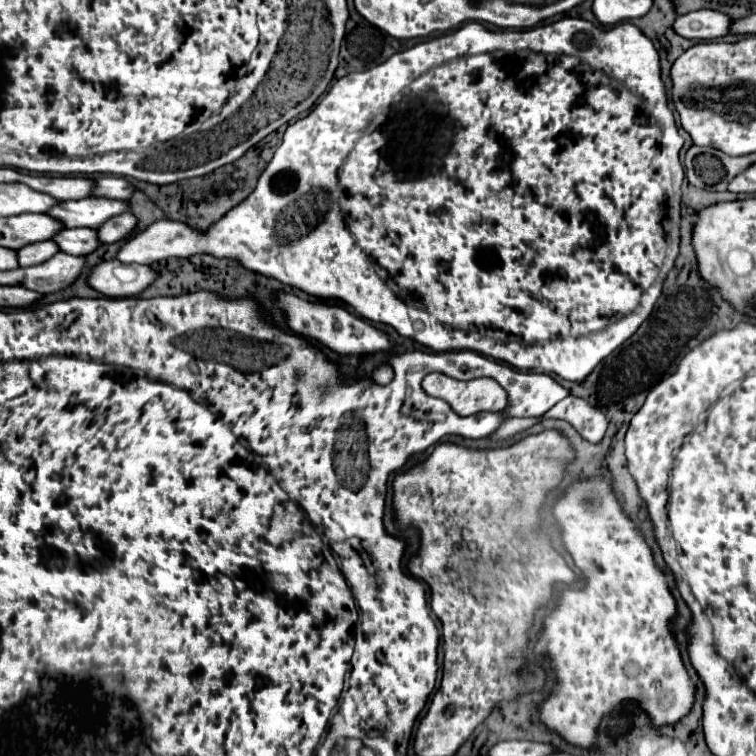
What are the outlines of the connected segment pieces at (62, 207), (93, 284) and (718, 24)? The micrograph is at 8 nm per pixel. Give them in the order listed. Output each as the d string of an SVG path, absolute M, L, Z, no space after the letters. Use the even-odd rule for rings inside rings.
M85 197L81 201L61 201L45 211L49 217L57 219L63 227L91 227L93 223L105 223L105 219L129 211L127 201L105 201Z
M117 259L97 263L87 275L87 285L105 297L135 297L153 283L149 265L125 265Z
M701 9L701 11L693 11L693 13L685 13L677 17L673 23L673 29L677 35L685 39L711 41L711 39L727 35L731 23L733 21L729 21L729 17L721 15L719 11Z

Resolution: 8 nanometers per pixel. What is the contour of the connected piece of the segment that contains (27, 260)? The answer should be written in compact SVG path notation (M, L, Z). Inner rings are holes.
M39 241L39 243L31 243L27 247L21 247L17 251L17 261L21 267L29 267L33 263L41 263L41 261L49 259L55 253L57 253L57 245L53 241Z

